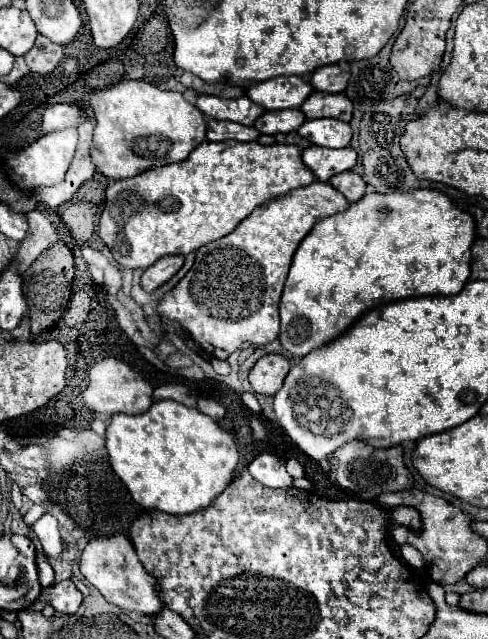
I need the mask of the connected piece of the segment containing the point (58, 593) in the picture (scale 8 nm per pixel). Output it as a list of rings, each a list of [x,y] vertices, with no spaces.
[[[61,581],[61,583],[57,583],[57,585],[45,589],[45,591],[41,593],[39,601],[33,605],[33,609],[39,611],[45,601],[49,601],[55,611],[69,615],[69,613],[75,613],[75,611],[79,609],[79,605],[81,605],[81,601],[83,601],[83,593],[75,587],[75,583],[71,583],[71,581]]]

